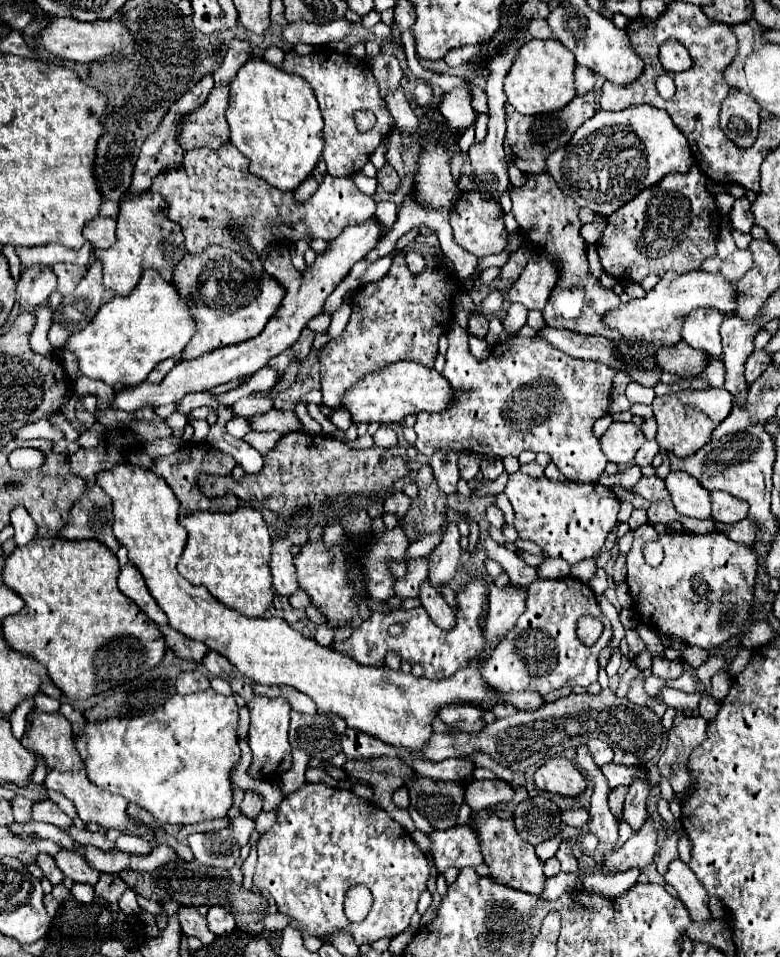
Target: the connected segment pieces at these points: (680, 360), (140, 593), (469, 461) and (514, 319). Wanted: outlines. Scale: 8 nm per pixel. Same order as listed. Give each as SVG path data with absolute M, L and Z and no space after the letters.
M683 340L677 346L661 346L661 350L655 354L655 362L663 372L677 374L681 378L699 376L709 358L711 356L705 350L695 350Z
M127 564L127 566L121 568L117 584L119 584L119 590L129 600L133 600L139 606L139 610L143 610L143 614L147 614L155 624L159 624L159 626L167 624L165 612L153 600L153 596L149 594L149 590L145 586L145 580L143 580L141 572L137 572L137 568L133 568L133 564Z
M463 452L459 456L459 472L461 472L461 478L473 480L477 476L477 472L479 472L479 462L481 462L481 456L479 454Z
M511 304L509 312L507 312L507 318L503 320L503 326L509 334L517 334L527 322L527 308L521 306L521 304Z

